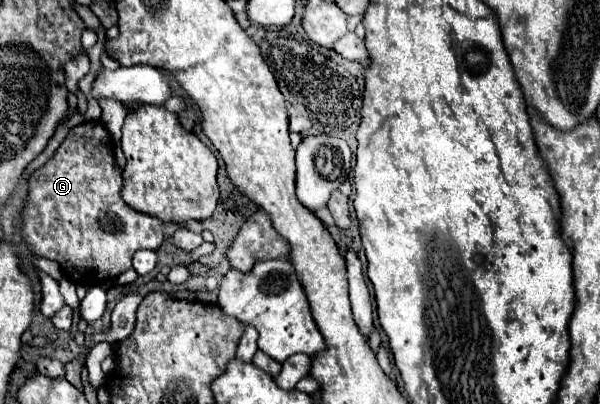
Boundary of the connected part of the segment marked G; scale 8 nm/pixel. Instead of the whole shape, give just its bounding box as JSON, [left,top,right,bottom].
[21,121,163,285]

